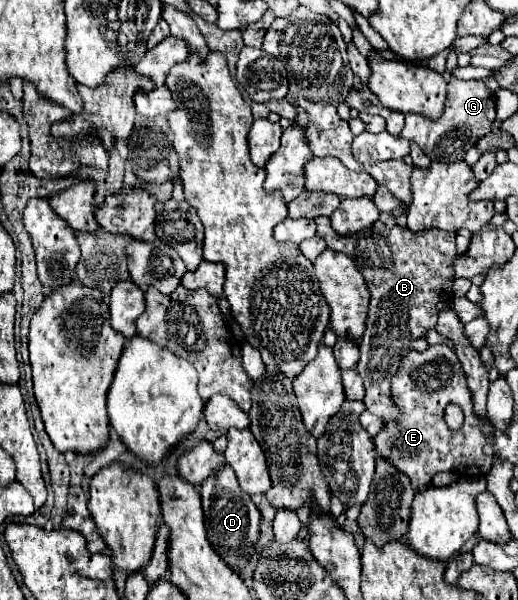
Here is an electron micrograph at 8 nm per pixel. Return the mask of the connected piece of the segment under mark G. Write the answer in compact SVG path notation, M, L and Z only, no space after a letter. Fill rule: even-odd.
M452 75L448 81L448 93L442 117L426 119L424 115L418 113L406 113L406 127L402 129L400 137L418 143L418 147L432 161L452 163L464 159L466 151L474 147L480 137L490 133L490 125L494 119L496 119L496 101L488 85L484 81L464 81Z

